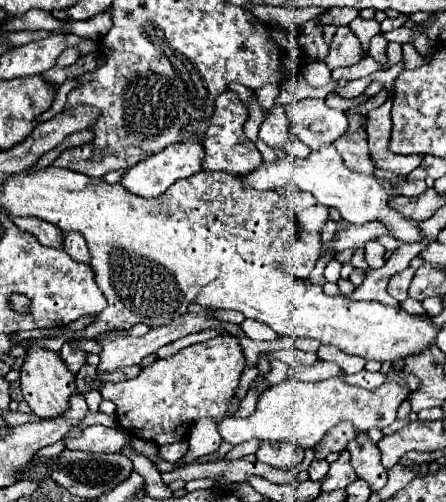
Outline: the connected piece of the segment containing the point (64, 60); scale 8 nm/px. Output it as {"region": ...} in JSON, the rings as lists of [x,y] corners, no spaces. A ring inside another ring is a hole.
{"region":[[[68,47],[68,49],[62,53],[62,57],[60,57],[60,61],[58,61],[58,67],[68,67],[68,65],[76,63],[78,57],[80,57],[78,47]]]}

